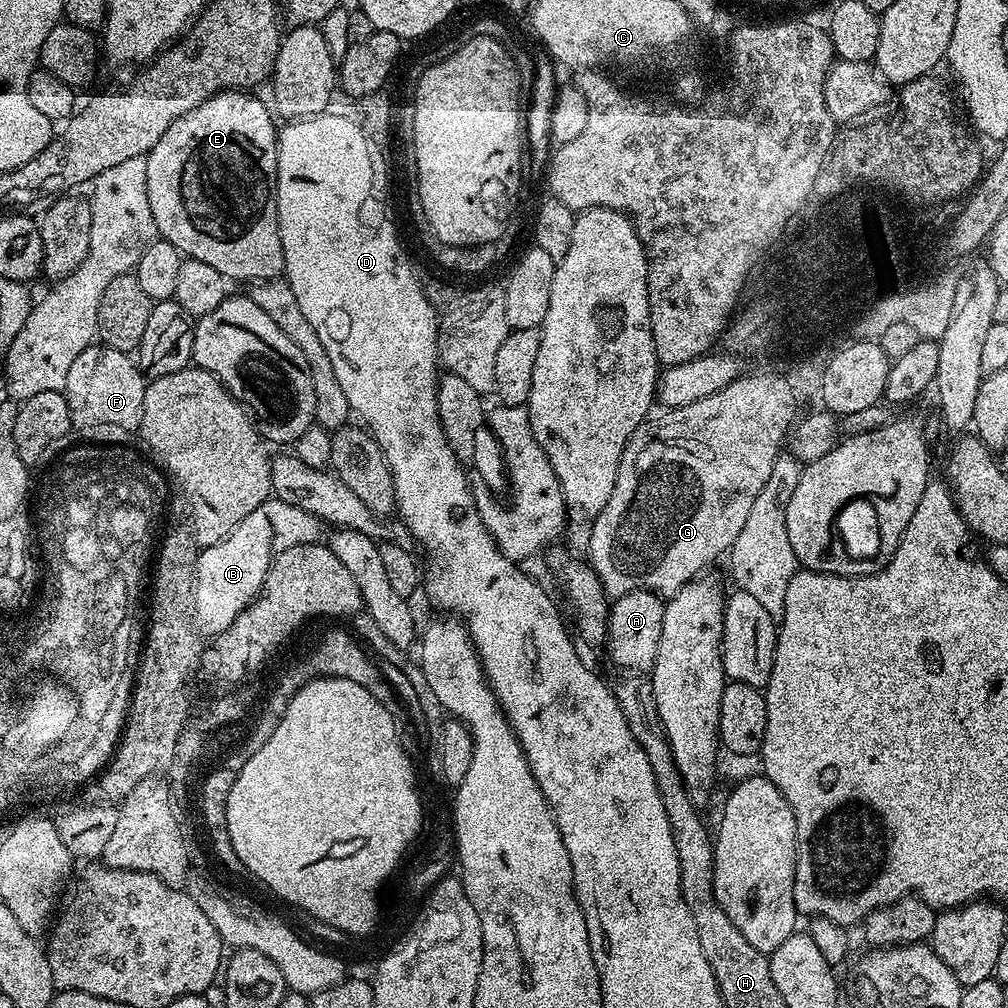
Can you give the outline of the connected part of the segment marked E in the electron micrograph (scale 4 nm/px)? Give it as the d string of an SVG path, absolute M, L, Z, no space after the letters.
M248 90L214 94L173 122L147 155L146 193L159 239L170 242L187 259L214 266L230 282L274 280L284 271L276 205L278 124L265 104Z

